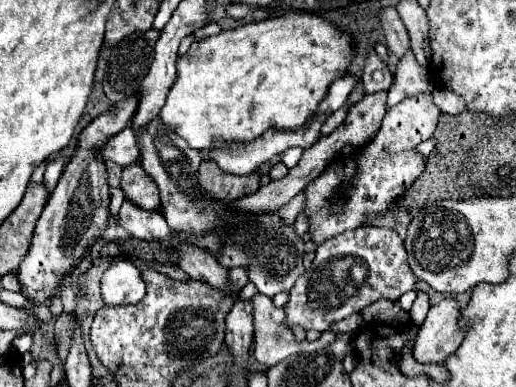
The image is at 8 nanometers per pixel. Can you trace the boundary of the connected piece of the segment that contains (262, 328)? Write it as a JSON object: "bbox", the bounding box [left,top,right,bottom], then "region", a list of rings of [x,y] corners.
{"bbox":[252,295,338,367],"region":[[[256,295],[256,297],[252,297],[252,303],[254,303],[254,357],[256,357],[258,363],[262,363],[266,367],[280,363],[294,353],[322,349],[324,345],[330,345],[334,341],[334,337],[338,335],[338,333],[332,333],[332,331],[324,331],[316,341],[308,341],[308,339],[296,341],[294,333],[288,327],[284,327],[284,309],[274,307],[272,297]]]}

